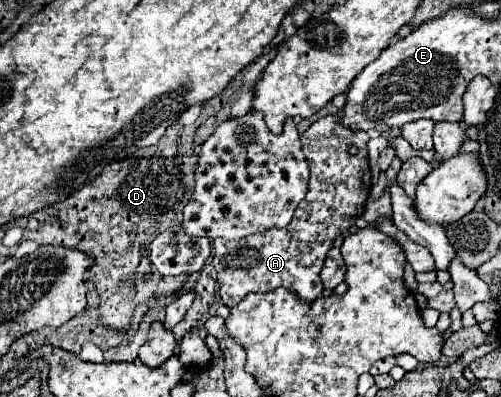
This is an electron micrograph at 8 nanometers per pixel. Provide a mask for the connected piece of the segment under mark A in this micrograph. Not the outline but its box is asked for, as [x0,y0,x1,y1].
[212,114,372,308]

